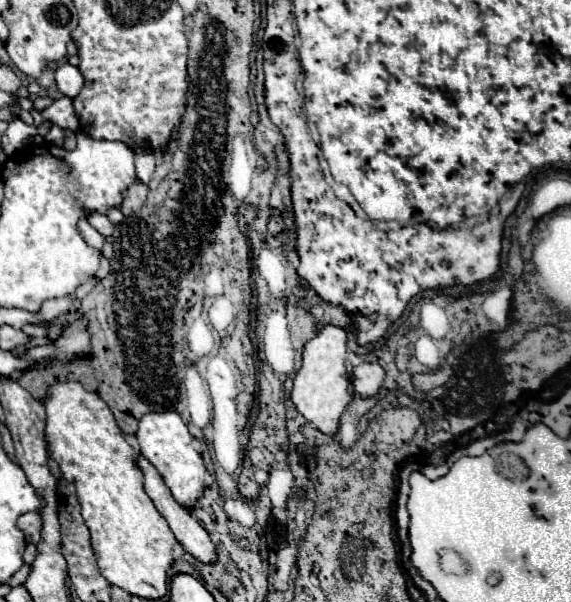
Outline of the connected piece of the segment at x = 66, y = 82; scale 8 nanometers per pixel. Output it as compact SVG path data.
M61 64L55 72L55 82L57 82L57 88L63 96L67 98L75 98L81 88L83 88L83 76L79 72L79 68L71 66L71 64Z

